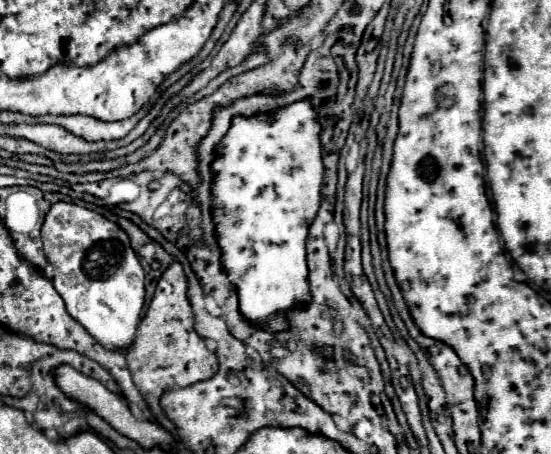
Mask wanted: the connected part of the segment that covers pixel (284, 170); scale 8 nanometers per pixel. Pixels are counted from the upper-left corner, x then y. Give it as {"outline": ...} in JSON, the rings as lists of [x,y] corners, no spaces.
{"outline":[[[304,99],[300,103],[288,105],[280,111],[276,111],[272,117],[270,115],[256,115],[256,117],[234,117],[228,135],[222,139],[222,153],[220,157],[212,163],[212,171],[216,173],[214,179],[214,221],[216,221],[216,229],[218,229],[218,243],[222,247],[222,265],[230,277],[230,281],[236,285],[238,291],[238,299],[240,299],[240,311],[246,319],[250,319],[254,325],[264,327],[268,331],[282,331],[288,327],[286,323],[286,315],[284,311],[288,307],[294,305],[302,305],[310,301],[310,293],[308,293],[308,267],[306,267],[306,235],[308,235],[308,227],[312,225],[316,211],[320,207],[320,187],[322,187],[322,173],[324,173],[324,165],[322,165],[322,157],[320,157],[320,125],[316,123],[316,111],[312,109],[310,101]]]}

